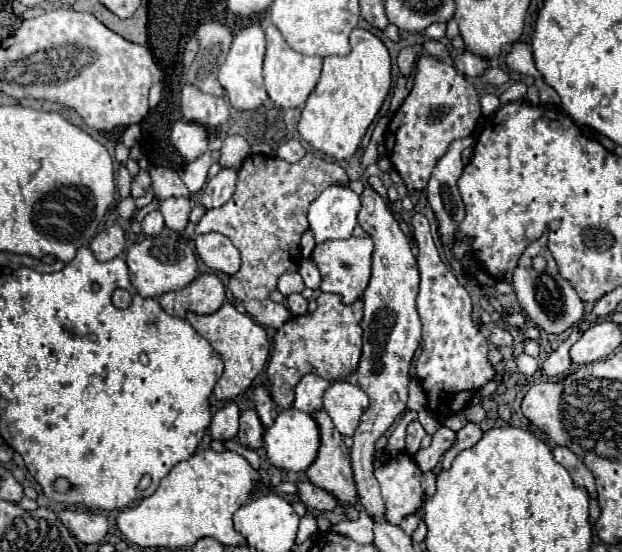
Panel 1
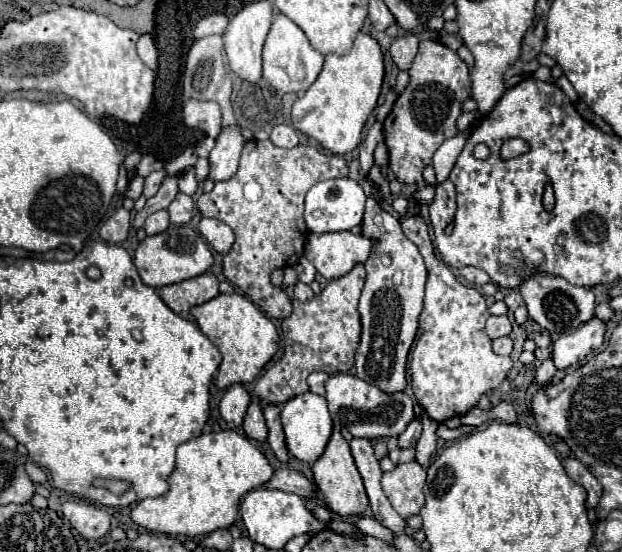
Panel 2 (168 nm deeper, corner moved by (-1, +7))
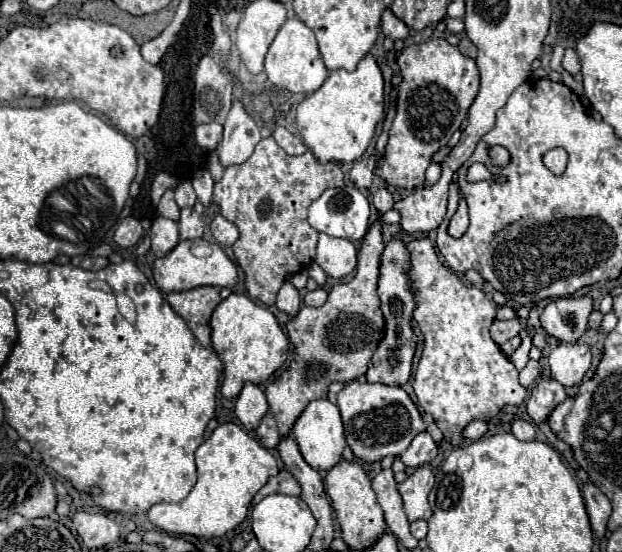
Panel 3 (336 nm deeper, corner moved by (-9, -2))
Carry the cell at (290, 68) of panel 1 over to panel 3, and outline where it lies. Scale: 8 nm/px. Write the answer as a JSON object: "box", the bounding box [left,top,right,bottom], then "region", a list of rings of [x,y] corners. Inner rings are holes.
{"box":[265,17,329,95],"region":[[[297,17],[287,19],[283,23],[283,27],[281,25],[281,29],[265,57],[265,73],[267,73],[267,79],[273,85],[277,85],[279,89],[287,89],[291,93],[305,93],[305,95],[315,93],[323,85],[325,77],[329,75],[325,63],[319,55],[313,31]]]}

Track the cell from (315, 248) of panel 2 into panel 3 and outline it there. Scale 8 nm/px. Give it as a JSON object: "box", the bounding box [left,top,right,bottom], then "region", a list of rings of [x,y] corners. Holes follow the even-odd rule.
{"box":[315,233,357,279],"region":[[[321,233],[315,263],[319,263],[319,267],[329,277],[341,279],[357,267],[357,249],[351,241],[329,237],[329,235]]]}

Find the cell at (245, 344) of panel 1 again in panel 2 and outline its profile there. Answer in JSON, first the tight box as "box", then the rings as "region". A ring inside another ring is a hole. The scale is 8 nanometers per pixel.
{"box":[191,292,279,388],"region":[[[237,292],[219,294],[213,300],[195,306],[191,314],[195,316],[201,332],[219,348],[223,356],[215,378],[217,388],[229,388],[237,382],[253,382],[261,368],[275,356],[279,348],[279,334],[275,324],[263,314],[263,310],[257,304],[253,304],[247,296],[241,296]]]}

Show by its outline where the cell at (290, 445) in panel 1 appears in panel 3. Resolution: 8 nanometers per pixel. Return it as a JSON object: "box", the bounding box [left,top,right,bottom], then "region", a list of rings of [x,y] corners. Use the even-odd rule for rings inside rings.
{"box":[293,399,347,469],"region":[[[317,399],[311,401],[303,413],[299,415],[299,419],[293,425],[293,437],[299,445],[299,451],[303,455],[303,459],[313,467],[313,469],[331,469],[333,465],[339,463],[343,449],[347,447],[345,443],[345,433],[343,433],[343,423],[341,423],[341,415],[337,405],[329,403],[327,399]]]}

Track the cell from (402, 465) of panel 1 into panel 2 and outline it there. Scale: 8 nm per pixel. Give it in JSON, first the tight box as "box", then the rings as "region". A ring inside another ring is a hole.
{"box":[381,460,425,520],"region":[[[415,460],[397,464],[393,472],[385,472],[381,486],[391,506],[403,520],[419,514],[419,510],[425,506],[425,468]]]}

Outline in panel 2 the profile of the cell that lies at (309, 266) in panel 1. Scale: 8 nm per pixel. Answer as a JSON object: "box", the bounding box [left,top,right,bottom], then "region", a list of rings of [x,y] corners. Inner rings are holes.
{"box":[305,178,365,232],"region":[[[351,178],[321,180],[305,196],[305,222],[311,232],[343,232],[361,224],[365,212],[365,192]]]}

